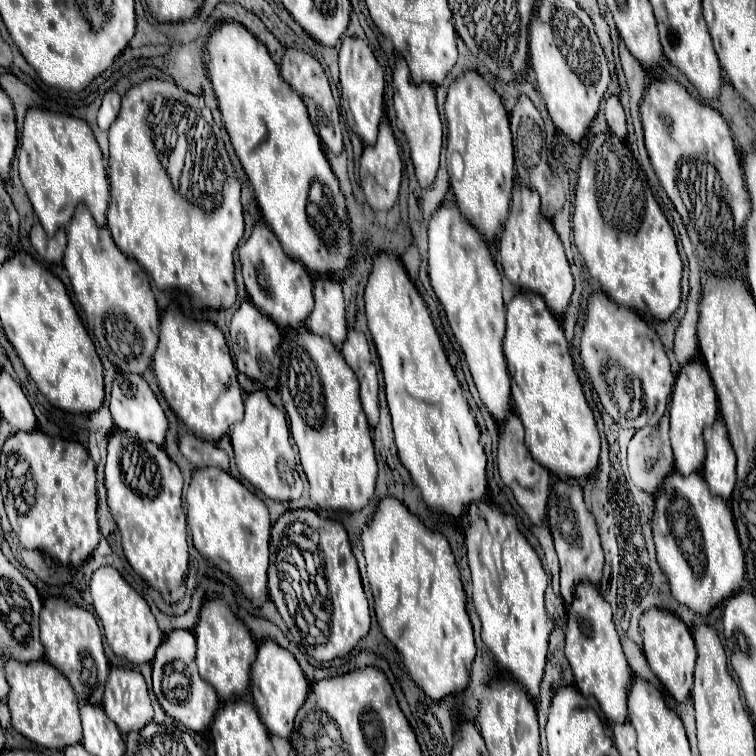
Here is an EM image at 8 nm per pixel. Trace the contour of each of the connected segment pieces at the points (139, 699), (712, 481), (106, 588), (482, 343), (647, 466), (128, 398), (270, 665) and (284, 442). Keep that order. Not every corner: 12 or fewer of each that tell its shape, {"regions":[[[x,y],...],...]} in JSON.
{"regions":[[[113,668],[103,710],[123,736],[153,720],[141,672]],[[721,418],[705,432],[703,478],[729,500],[735,452]],[[111,566],[89,588],[105,640],[133,664],[163,634],[147,602]],[[455,202],[429,224],[429,278],[501,426],[511,406],[501,274]],[[665,414],[627,446],[631,482],[655,494],[673,472]],[[117,374],[117,428],[163,446],[167,416],[139,374]],[[263,640],[251,696],[269,734],[287,738],[309,682],[297,660]],[[251,392],[231,430],[241,476],[271,500],[303,492],[285,414]]]}

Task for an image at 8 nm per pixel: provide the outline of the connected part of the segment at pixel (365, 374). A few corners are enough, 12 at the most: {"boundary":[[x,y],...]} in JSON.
{"boundary":[[349,328],[341,354],[359,380],[369,424],[379,420],[377,368],[365,336]]}

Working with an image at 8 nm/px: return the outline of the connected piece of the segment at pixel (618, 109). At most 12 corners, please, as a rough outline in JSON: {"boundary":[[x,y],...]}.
{"boundary":[[609,96],[605,116],[611,132],[627,136],[625,112],[619,96]]}

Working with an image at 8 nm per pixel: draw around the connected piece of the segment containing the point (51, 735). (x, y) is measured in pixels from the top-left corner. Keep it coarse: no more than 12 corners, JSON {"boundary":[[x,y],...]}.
{"boundary":[[49,662],[5,664],[13,728],[81,742],[77,696]]}

